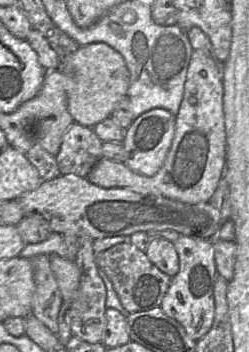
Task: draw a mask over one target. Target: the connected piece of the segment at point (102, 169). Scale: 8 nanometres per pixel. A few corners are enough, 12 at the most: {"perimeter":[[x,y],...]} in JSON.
{"perimeter":[[193,50],[172,144],[154,176],[101,157],[87,175],[209,202],[226,161],[222,64]]}

